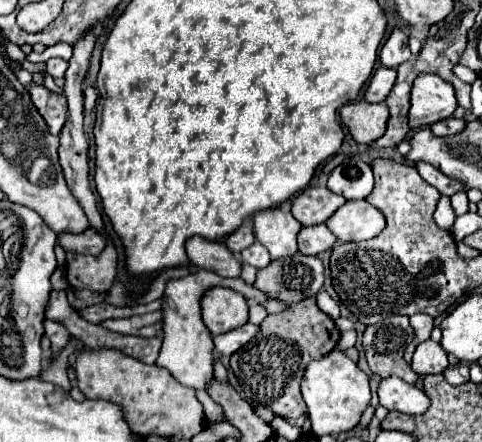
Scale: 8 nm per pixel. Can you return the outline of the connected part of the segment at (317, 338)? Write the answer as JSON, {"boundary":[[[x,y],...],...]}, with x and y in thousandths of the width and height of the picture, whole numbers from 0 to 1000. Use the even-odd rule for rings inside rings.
{"boundary":[[[651,672],[606,690],[602,704],[556,713],[539,740],[544,753],[535,753],[535,762],[519,771],[510,790],[498,790],[477,808],[481,839],[523,921],[544,916],[577,943],[618,948],[635,934],[635,912],[622,889],[631,835],[643,817],[672,808],[697,785],[705,771],[705,749],[693,726],[660,699]]]}

